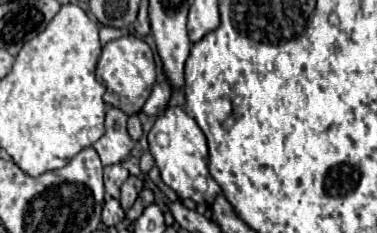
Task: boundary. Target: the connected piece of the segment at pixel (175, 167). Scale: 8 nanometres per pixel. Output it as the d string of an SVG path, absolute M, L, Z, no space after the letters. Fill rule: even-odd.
M168 107L154 123L152 131L148 133L148 143L150 143L150 153L154 155L156 159L156 165L162 173L162 181L174 189L178 193L180 199L192 199L196 203L212 203L216 199L216 195L220 193L220 185L210 177L208 173L208 147L206 147L206 137L202 133L202 129L198 127L198 123L186 115L180 107ZM158 133L166 133L170 137L170 143L168 147L160 147L156 143L156 135ZM202 175L208 179L208 189L206 193L198 193L194 189L194 179Z

